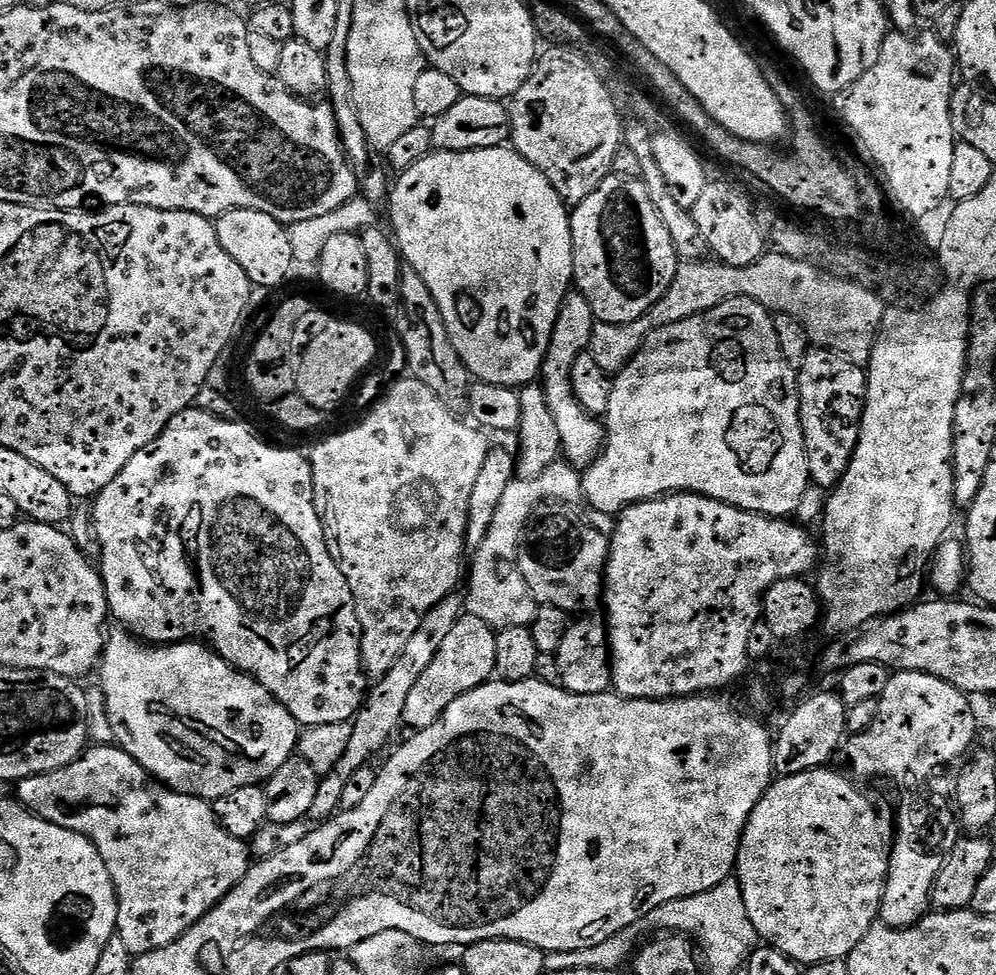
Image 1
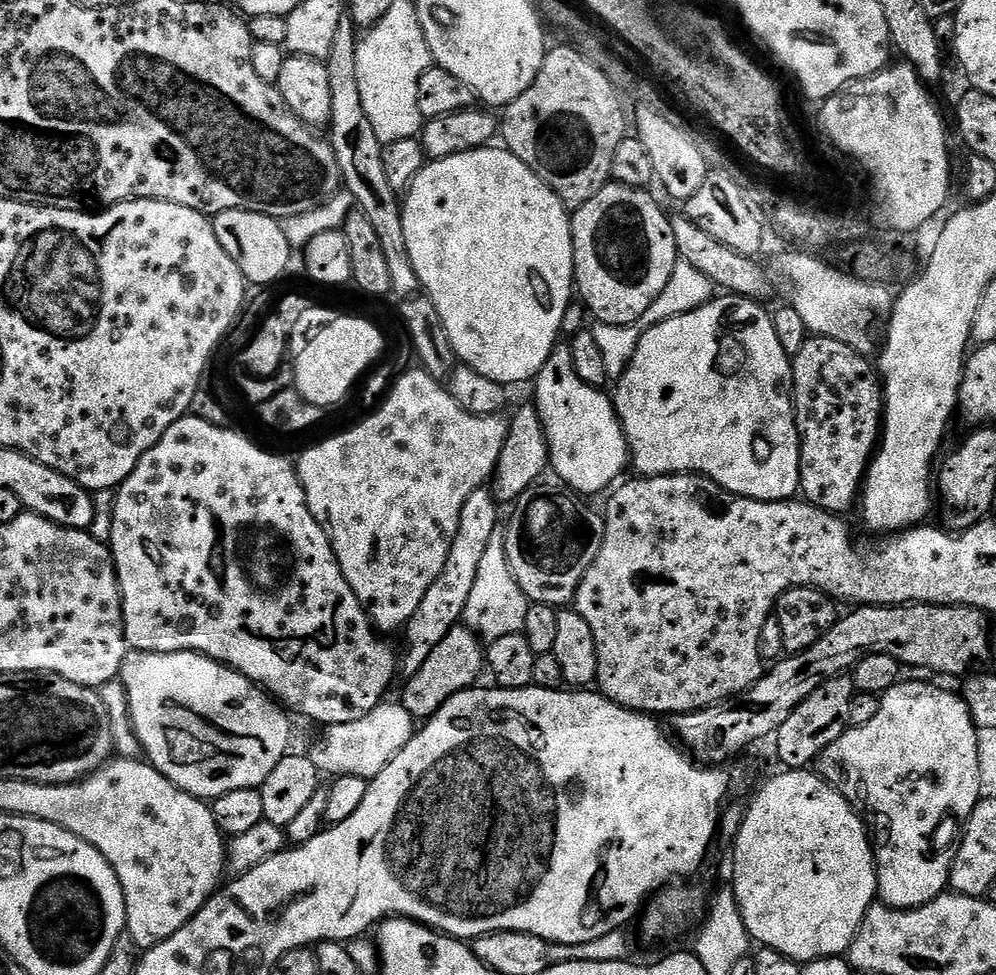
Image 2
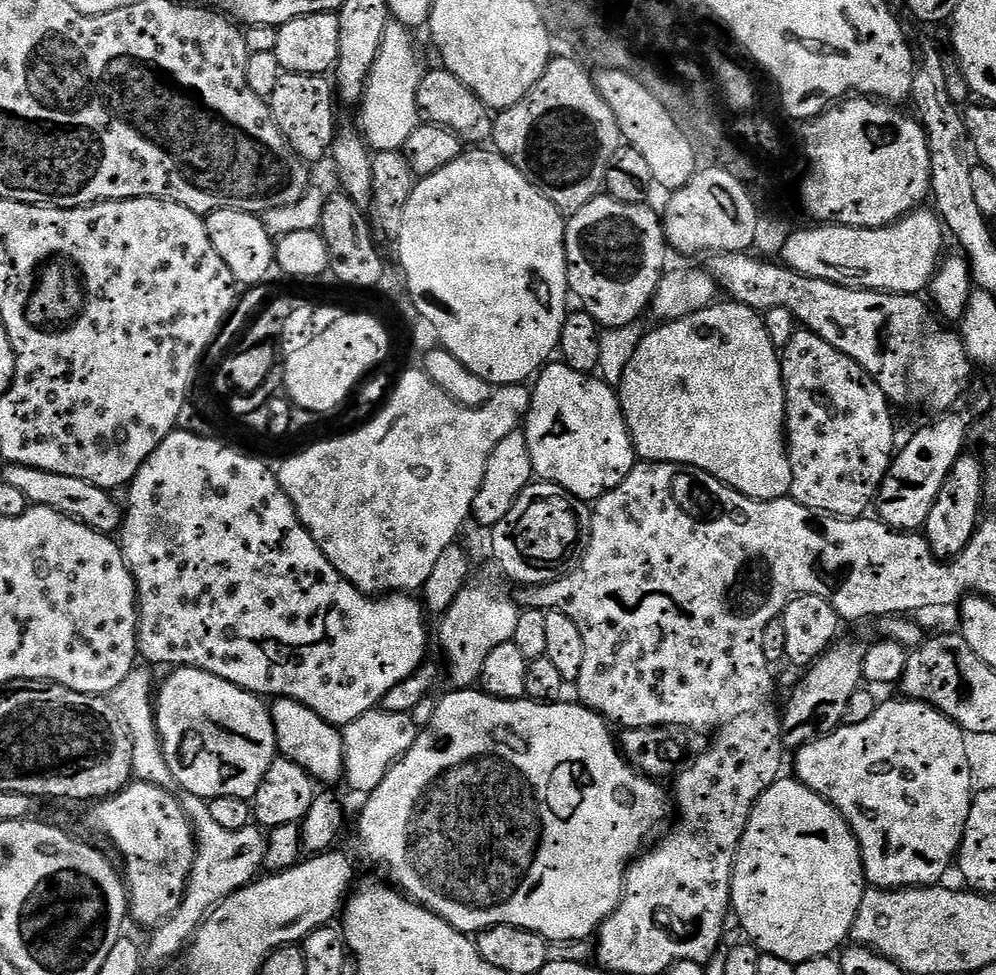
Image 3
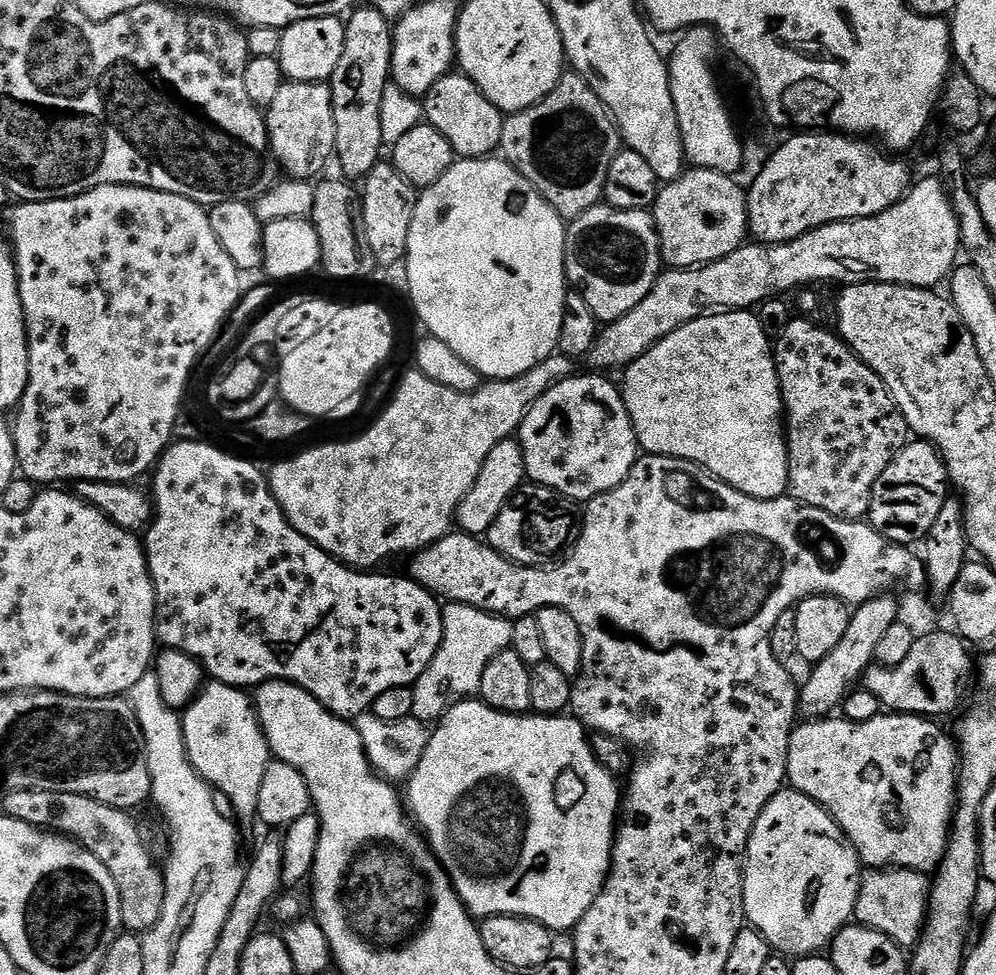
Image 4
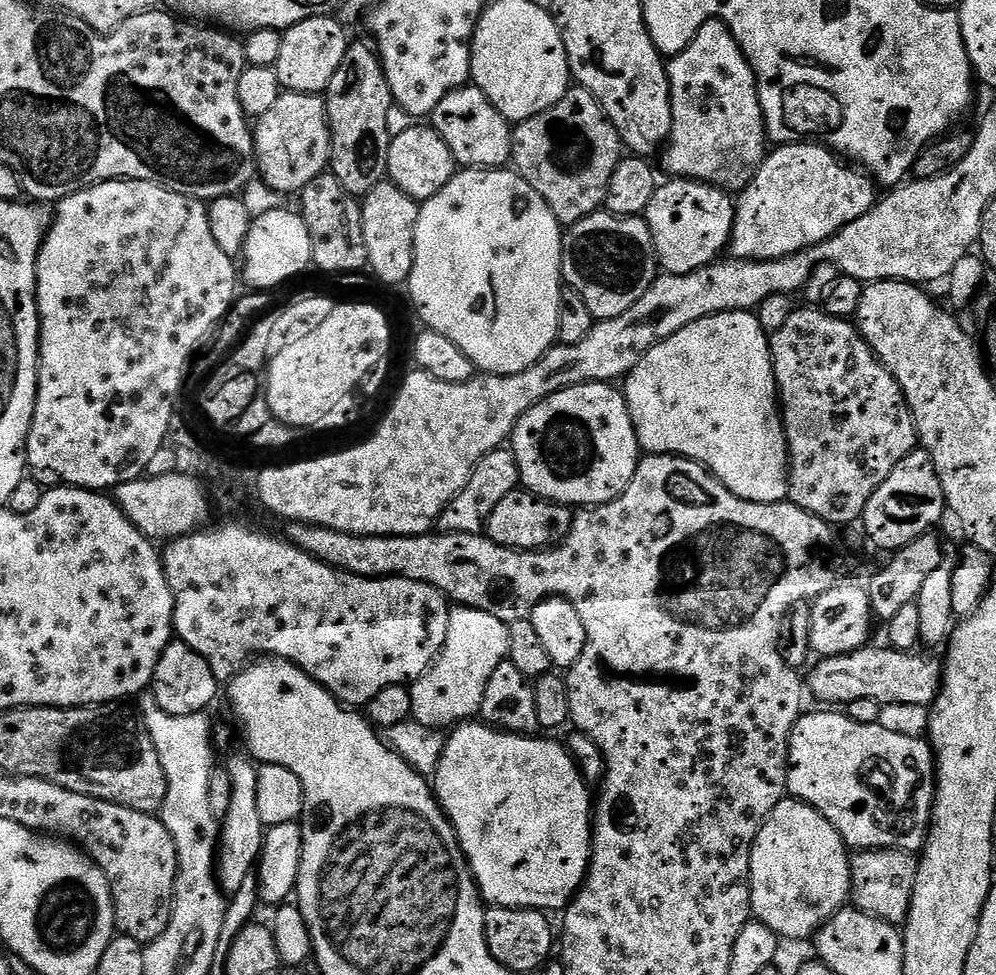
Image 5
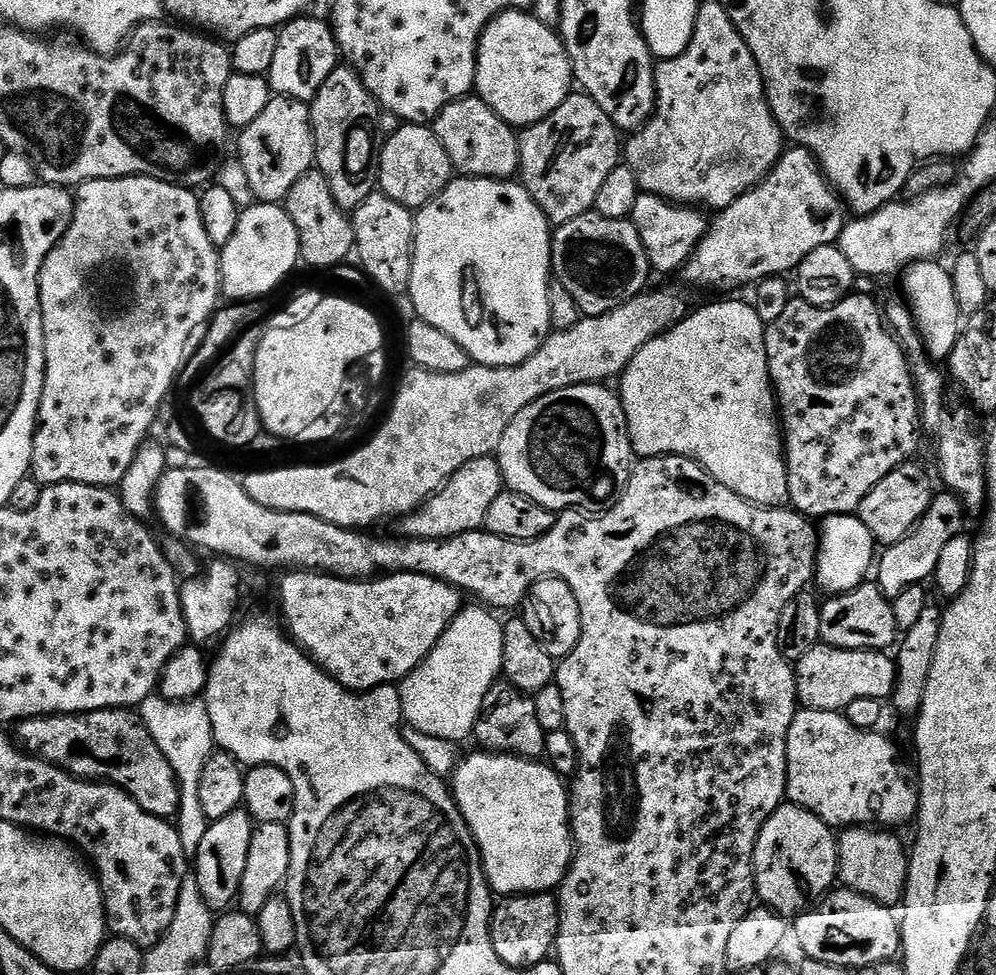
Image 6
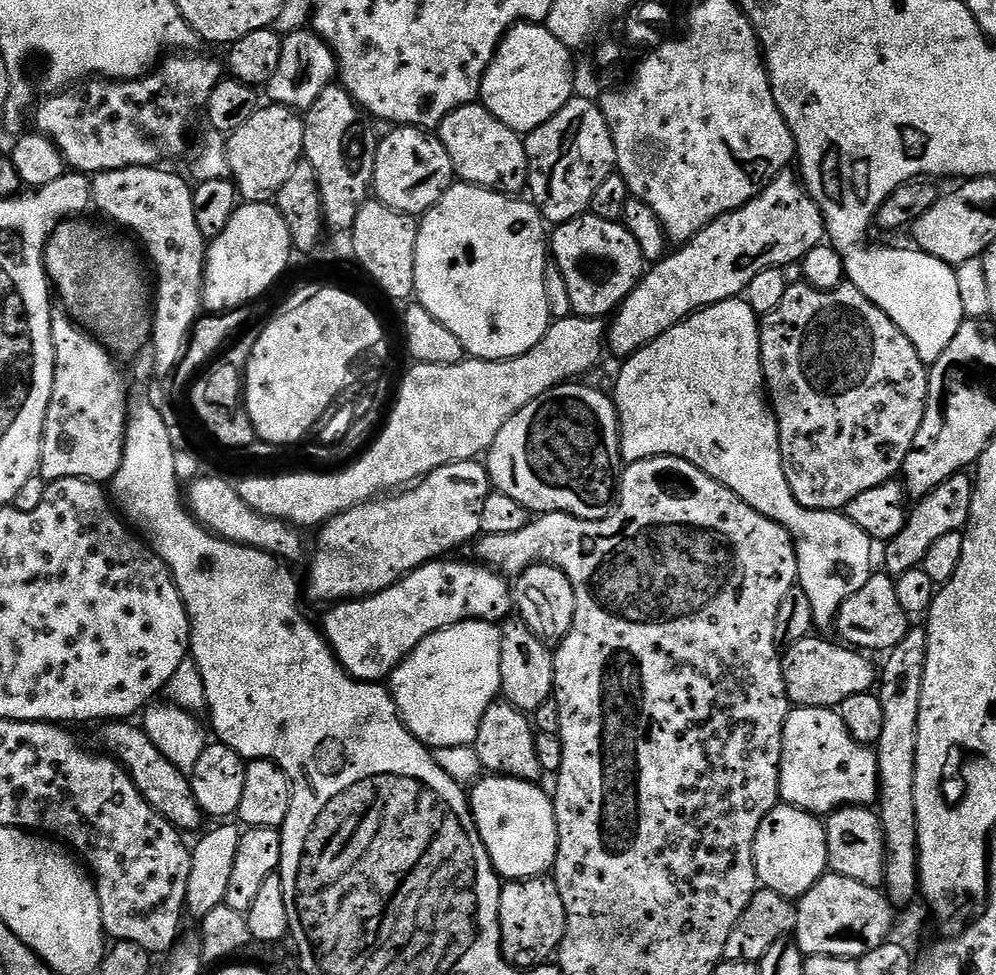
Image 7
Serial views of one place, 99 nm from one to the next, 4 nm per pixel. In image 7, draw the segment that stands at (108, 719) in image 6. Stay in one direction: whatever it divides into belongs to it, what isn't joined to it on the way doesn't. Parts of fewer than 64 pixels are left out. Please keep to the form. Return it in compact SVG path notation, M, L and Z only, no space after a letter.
M114 720L101 723L100 733L96 736L97 742L101 744L99 747L124 765L124 769L132 775L132 780L148 804L158 814L162 814L162 818L166 818L174 827L180 829L181 833L199 833L200 823L205 823L206 817L198 804L198 798L194 798L191 779L185 772L178 770L178 766L174 766L174 762L170 762L170 758L166 758L166 754L162 754L158 746L154 746L154 742L150 742L139 723L132 723L136 722Z

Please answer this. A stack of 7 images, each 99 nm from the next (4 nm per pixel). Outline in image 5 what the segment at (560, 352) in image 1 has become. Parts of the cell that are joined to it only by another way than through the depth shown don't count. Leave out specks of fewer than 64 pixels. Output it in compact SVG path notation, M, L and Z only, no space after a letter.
M608 382L563 388L526 410L512 431L510 451L518 464L521 485L527 491L556 504L569 506L608 504L618 498L626 486L630 486L642 459L642 449L628 413L628 403L624 401L624 393Z

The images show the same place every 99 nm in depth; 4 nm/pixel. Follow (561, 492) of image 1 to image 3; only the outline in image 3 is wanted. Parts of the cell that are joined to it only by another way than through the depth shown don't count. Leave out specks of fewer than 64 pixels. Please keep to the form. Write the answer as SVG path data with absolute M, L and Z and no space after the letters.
M480 584L477 588L465 586L458 598L443 613L440 624L440 644L444 647L444 656L448 659L448 672L457 689L464 690L475 685L482 674L482 666L491 652L502 642L514 638L514 630L518 626L521 605L512 600L504 592L491 588L488 584Z

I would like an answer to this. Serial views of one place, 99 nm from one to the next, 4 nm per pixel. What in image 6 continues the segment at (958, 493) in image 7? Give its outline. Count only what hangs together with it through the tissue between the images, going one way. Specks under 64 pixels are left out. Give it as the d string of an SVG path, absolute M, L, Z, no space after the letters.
M940 490L933 495L926 514L897 544L887 545L879 553L878 563L874 568L874 583L880 587L882 594L888 600L896 600L902 590L915 584L924 584L931 581L936 574L938 557L942 549L948 545L950 538L961 535L965 531L964 519L966 513L956 495L947 490Z

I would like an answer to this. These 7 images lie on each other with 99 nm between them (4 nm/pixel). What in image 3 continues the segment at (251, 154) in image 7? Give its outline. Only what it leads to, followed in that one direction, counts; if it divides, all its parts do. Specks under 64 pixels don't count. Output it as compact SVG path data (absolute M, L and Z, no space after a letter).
M287 73L270 98L270 107L288 144L306 161L315 162L329 155L336 139L338 93L327 75Z

